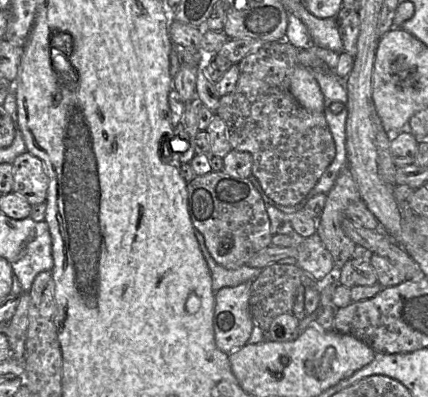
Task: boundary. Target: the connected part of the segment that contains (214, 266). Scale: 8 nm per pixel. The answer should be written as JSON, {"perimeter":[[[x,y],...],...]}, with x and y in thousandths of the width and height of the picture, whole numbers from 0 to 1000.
{"perimeter":[[[453,574],[453,592],[488,673],[495,700],[495,728],[502,738],[526,723],[551,723],[572,710],[593,708],[607,690],[607,678],[579,668],[568,668],[544,680],[519,673],[495,650],[479,617],[472,589],[458,574]]]}

